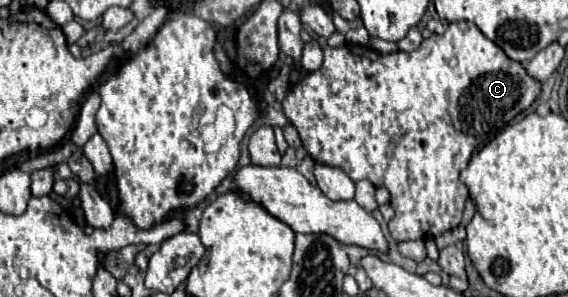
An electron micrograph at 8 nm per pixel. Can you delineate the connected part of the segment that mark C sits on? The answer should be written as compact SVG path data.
M455 21L455 23L449 23L449 27L447 27L447 31L443 35L433 33L429 39L423 39L419 49L415 49L411 53L395 51L395 53L389 53L389 55L381 55L381 53L373 51L371 47L349 45L349 43L343 45L343 47L335 47L335 49L327 47L325 49L325 61L323 61L321 69L309 73L303 79L303 83L297 83L287 93L287 97L283 101L283 111L285 111L287 119L291 121L291 125L299 131L303 147L309 151L309 155L315 161L341 167L353 181L369 179L375 187L385 187L391 193L391 207L395 209L395 217L389 221L389 231L391 231L391 237L397 243L403 243L403 241L409 241L409 239L437 237L437 235L443 235L445 231L455 229L459 225L465 201L469 199L469 191L459 181L461 169L467 167L475 147L479 147L481 143L491 141L513 117L517 117L521 111L531 107L533 101L539 97L539 93L541 93L541 83L527 73L523 63L509 59L505 55L505 51L499 45L495 45L491 39L487 39L477 29L477 25L473 25L471 21Z

